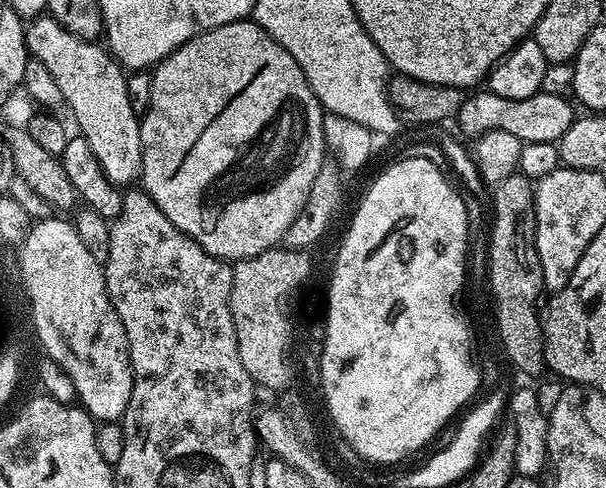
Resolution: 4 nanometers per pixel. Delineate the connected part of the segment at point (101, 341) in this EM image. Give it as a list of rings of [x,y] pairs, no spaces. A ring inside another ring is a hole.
[[[69,219],[39,220],[31,227],[26,240],[20,245],[22,252],[21,287],[32,309],[32,328],[36,340],[42,343],[47,357],[55,360],[72,378],[72,386],[81,407],[98,422],[121,421],[132,394],[132,366],[130,353],[126,350],[124,326],[106,293],[106,274],[101,263],[88,254],[77,230]]]

